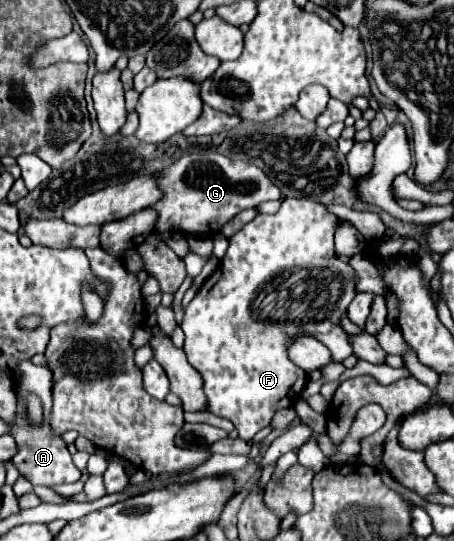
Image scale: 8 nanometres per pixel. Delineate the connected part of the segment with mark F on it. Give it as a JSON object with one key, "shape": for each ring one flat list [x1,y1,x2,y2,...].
{"shape":[[286,198,276,214,260,214,260,216,256,216,252,222,248,222,240,232,236,232,230,238,230,246,228,246,226,256,220,260,220,264,214,270,214,274,202,284,202,288,200,288,198,296,194,298,194,302,190,302,190,306,184,308,184,322,182,322,184,334,186,334,184,352,188,356,188,362,202,374,204,394,206,394,206,406,208,406,206,410,210,414,214,414,214,416,222,416,222,418,230,420,236,426,236,430,238,430,238,434,240,434,242,440,252,440,256,432,260,432,262,428,266,428,278,408,292,406,298,400,302,388,308,382,307,373,298,366,294,366,290,362,290,358,286,358,286,342,290,342,290,338,294,334,314,334,314,338,318,338,326,348,330,348,334,362,342,362,344,358,350,356,350,344,346,342,346,332,338,324,338,318,346,312,346,306,356,296,356,290,354,290,356,274,350,268,350,264,338,260,338,256,334,252,336,222,338,222,338,218,334,214,330,214,322,204,312,202,310,198]]}

